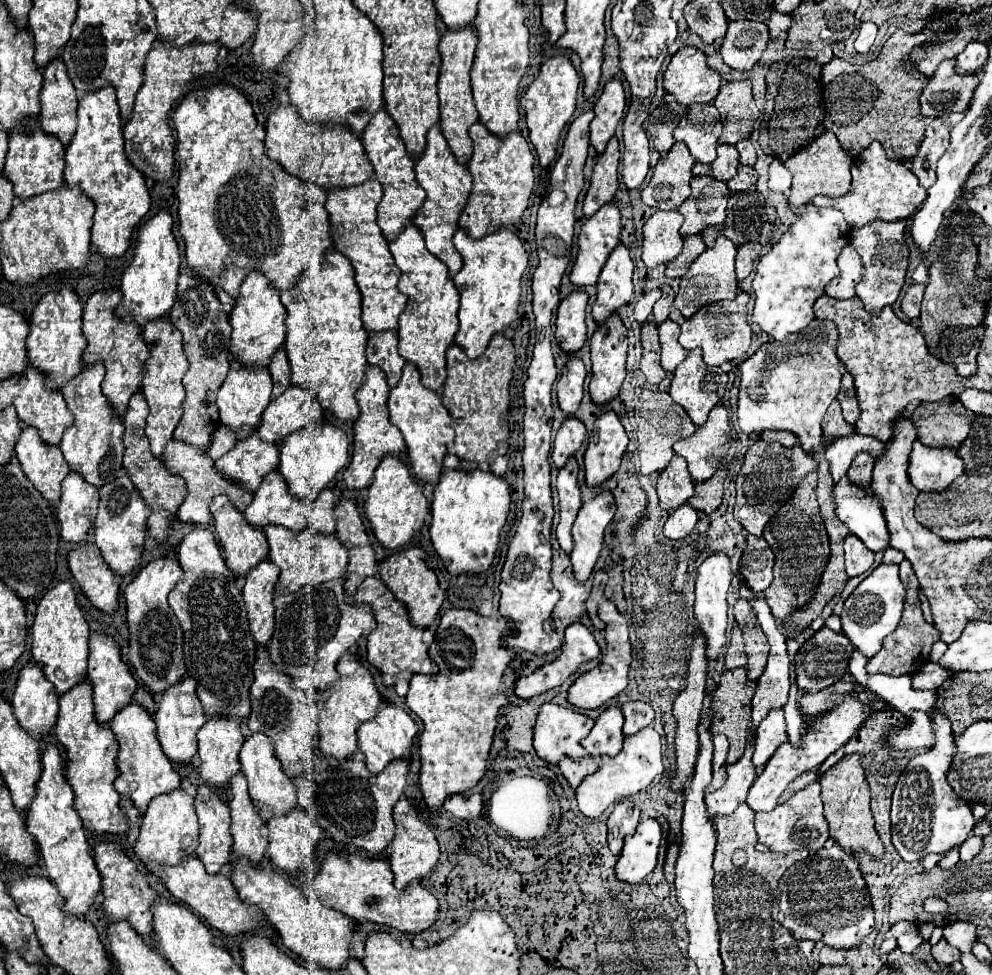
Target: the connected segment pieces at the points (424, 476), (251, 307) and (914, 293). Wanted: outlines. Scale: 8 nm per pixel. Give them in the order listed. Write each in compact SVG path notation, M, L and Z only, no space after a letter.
M407 363L399 385L395 389L391 389L387 405L389 405L391 423L405 437L407 455L409 455L409 461L411 461L415 481L419 481L423 485L427 485L427 483L435 485L441 477L441 465L443 465L443 457L447 453L447 445L455 439L451 415L443 407L439 393L423 387L417 367L413 363Z
M251 271L241 285L237 305L229 317L233 327L229 345L231 357L243 367L269 367L275 351L285 343L285 317L287 309L279 299L279 291L275 291L259 271Z
M917 283L917 285L911 285L911 287L907 289L907 293L903 295L903 299L901 299L901 309L903 309L903 313L905 313L909 319L917 319L917 317L919 317L919 307L921 307L923 291L925 291L925 285Z

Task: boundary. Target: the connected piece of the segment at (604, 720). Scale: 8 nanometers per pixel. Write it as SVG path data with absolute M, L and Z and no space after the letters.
M609 707L601 713L601 717L595 721L595 727L591 733L583 739L583 747L587 755L601 757L601 755L615 755L621 751L623 745L623 715L619 707Z

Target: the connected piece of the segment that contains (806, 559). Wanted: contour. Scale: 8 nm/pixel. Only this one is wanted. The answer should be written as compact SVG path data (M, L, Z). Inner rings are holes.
M813 471L807 475L807 479L803 479L797 485L793 497L777 511L775 517L769 519L763 531L763 539L769 543L775 555L775 579L763 593L771 613L779 621L787 619L795 609L805 605L815 595L821 573L829 561L829 537L823 519L819 515L815 487L817 487L817 473Z

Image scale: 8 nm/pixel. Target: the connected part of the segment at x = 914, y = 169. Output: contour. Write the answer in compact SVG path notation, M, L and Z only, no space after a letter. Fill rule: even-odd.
M963 113L955 115L943 115L939 119L933 119L925 129L925 139L919 145L919 151L915 157L911 157L911 173L919 179L919 185L929 189L935 183L935 165L939 157L949 147L949 131L963 119Z

